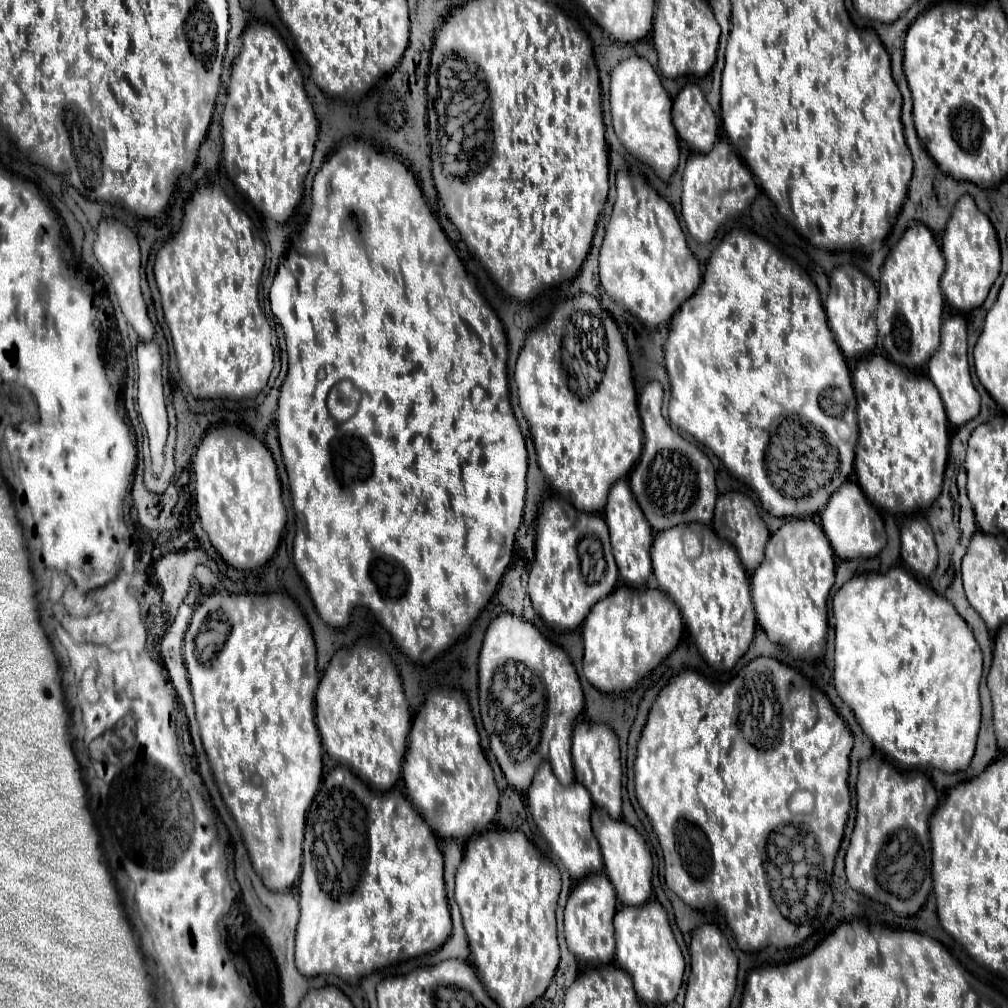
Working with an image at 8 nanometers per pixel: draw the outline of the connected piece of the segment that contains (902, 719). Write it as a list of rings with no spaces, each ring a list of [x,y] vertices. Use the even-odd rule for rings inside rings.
[[[891,567],[887,573],[855,573],[841,591],[833,597],[833,613],[835,613],[835,689],[839,697],[853,709],[857,721],[861,723],[867,737],[873,741],[873,745],[883,751],[887,757],[891,757],[899,767],[915,765],[915,767],[937,767],[945,773],[963,771],[969,767],[975,743],[979,735],[981,725],[981,701],[979,701],[979,683],[983,675],[983,653],[981,647],[973,635],[973,629],[961,619],[955,605],[945,599],[943,595],[935,593],[927,583],[921,583],[911,571],[905,567]]]

